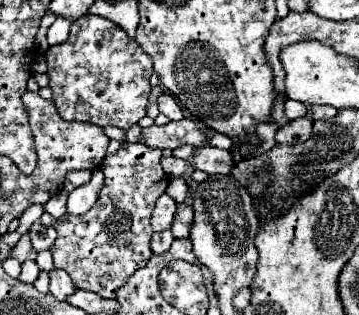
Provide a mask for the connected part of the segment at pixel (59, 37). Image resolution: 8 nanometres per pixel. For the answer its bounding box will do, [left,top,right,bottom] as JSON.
[47,18,71,44]

